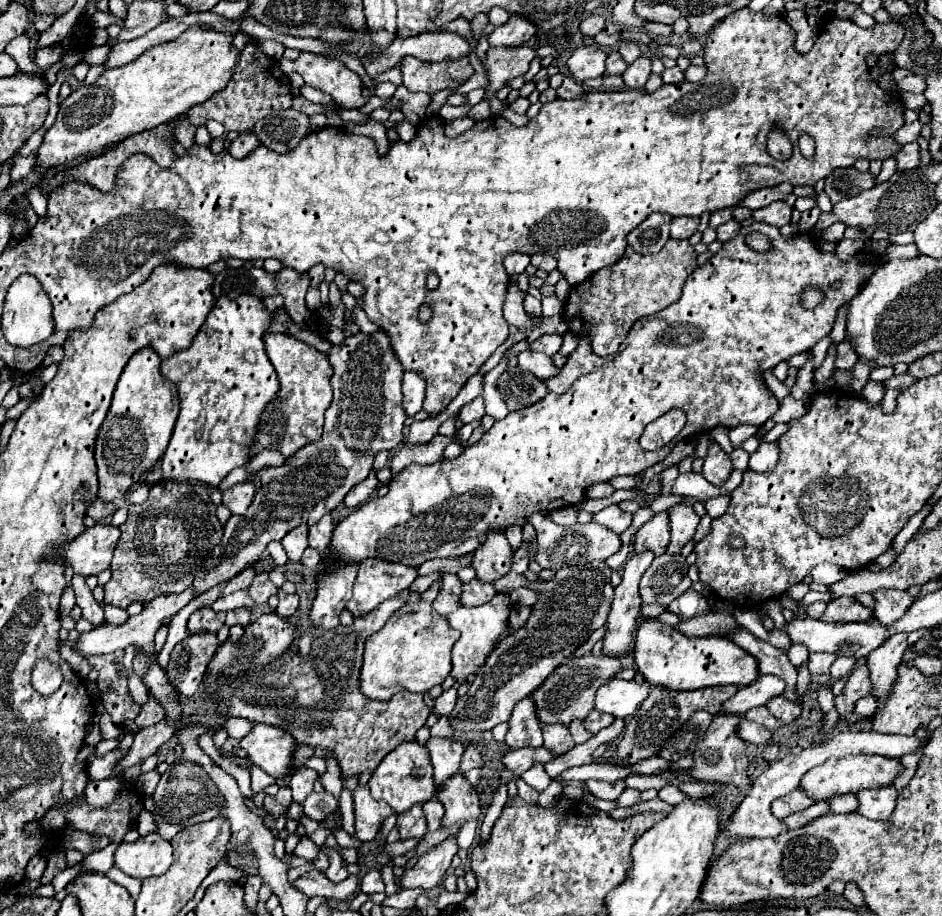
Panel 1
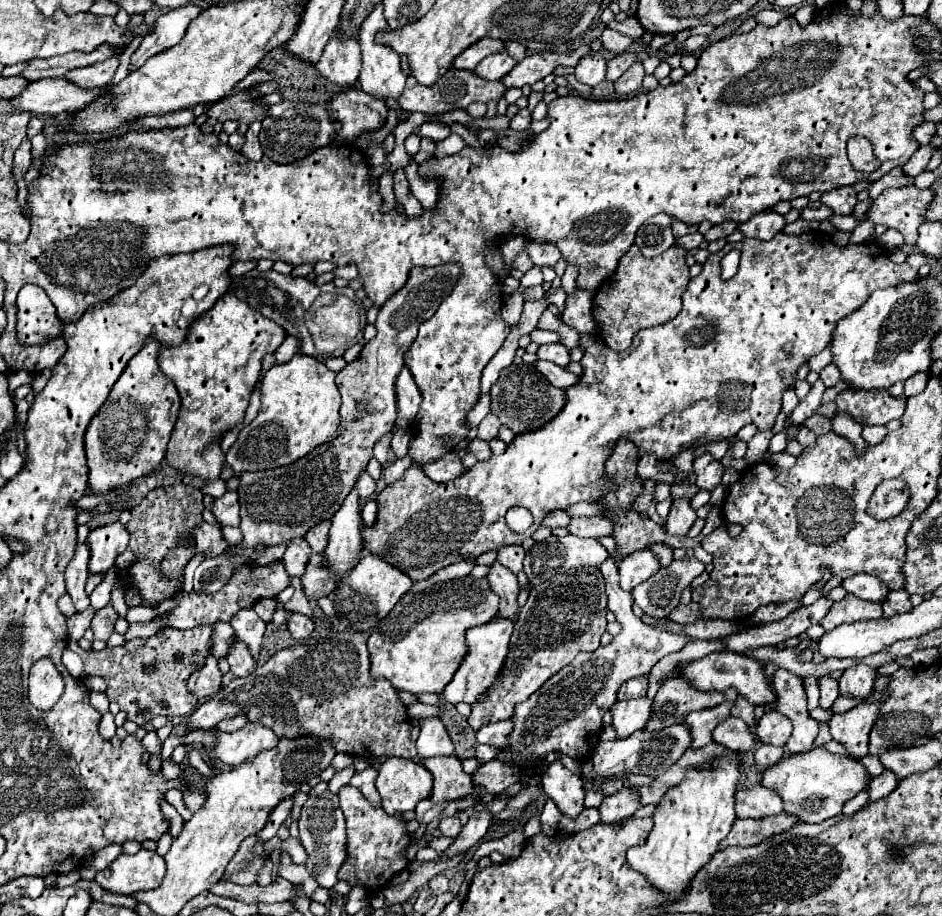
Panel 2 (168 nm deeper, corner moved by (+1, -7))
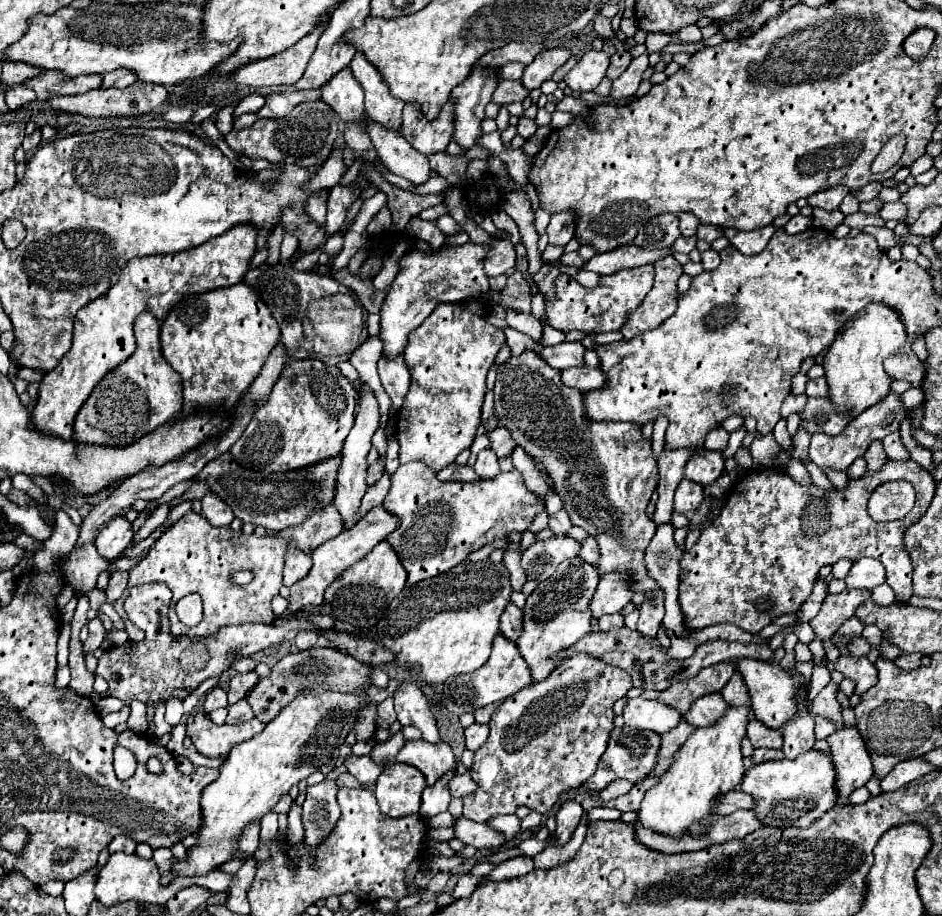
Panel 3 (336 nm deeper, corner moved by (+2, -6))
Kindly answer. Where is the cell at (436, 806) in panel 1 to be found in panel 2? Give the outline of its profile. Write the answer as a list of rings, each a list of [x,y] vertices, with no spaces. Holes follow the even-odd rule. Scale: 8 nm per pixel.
[[[451,816],[451,818],[443,818],[441,824],[439,824],[439,830],[443,836],[451,836],[451,838],[457,838],[457,834],[461,832],[463,824],[457,816]]]

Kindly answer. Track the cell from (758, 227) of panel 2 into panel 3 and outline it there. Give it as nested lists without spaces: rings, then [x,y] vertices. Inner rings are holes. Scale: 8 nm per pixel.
[[[766,225],[764,229],[752,229],[752,231],[738,231],[738,229],[724,229],[724,235],[730,239],[730,243],[744,255],[762,253],[772,237],[772,225]]]

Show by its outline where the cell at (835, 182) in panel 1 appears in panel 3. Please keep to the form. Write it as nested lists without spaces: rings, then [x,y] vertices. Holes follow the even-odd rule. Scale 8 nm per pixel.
[[[838,185],[834,189],[826,189],[826,191],[820,191],[820,193],[814,193],[808,197],[808,203],[810,207],[822,207],[826,211],[836,211],[838,205],[842,203],[842,199],[850,193],[850,189]]]

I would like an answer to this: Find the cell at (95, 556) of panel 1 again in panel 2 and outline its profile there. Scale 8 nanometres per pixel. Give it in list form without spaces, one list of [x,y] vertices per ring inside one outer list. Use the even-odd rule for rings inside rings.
[[[111,522],[91,530],[89,572],[91,574],[107,572],[115,564],[115,558],[123,554],[123,550],[127,548],[127,542],[129,542],[129,532],[121,522]]]

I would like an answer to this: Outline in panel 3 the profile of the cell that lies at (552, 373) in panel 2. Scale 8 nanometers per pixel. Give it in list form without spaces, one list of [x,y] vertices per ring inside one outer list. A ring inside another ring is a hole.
[[[574,367],[574,369],[564,369],[562,371],[562,383],[566,387],[574,387],[580,391],[592,391],[592,389],[600,389],[606,383],[606,377],[602,375],[600,369],[592,369],[592,367]]]

